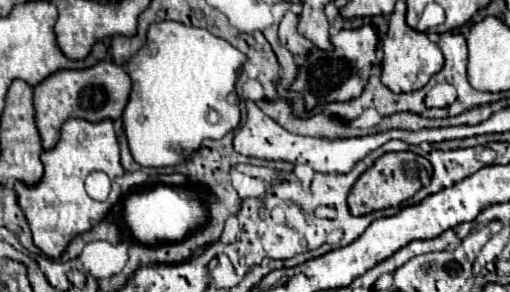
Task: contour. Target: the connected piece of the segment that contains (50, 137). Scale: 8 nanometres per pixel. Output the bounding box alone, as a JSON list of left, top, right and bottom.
[33,61,131,149]

